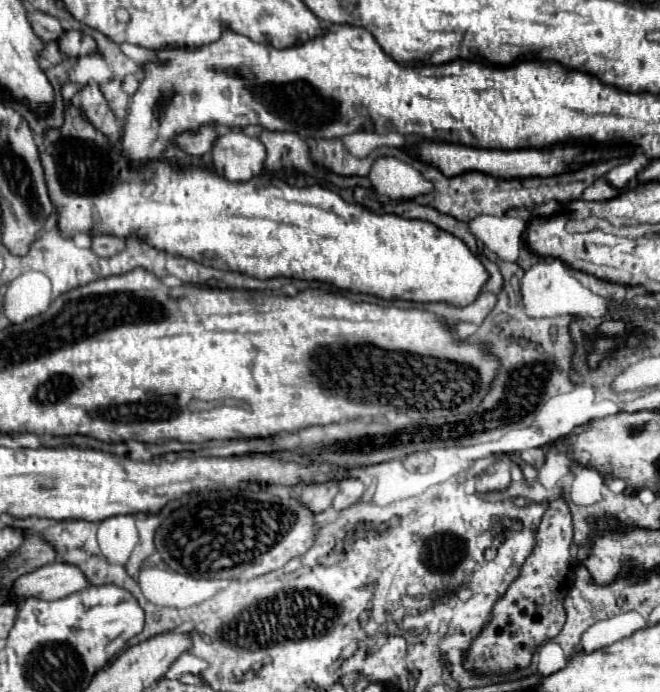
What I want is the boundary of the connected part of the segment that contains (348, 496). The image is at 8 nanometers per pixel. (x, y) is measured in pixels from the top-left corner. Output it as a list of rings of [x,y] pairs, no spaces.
[[[354,477],[342,479],[342,481],[340,481],[340,491],[338,491],[332,507],[334,507],[336,511],[344,511],[344,509],[352,507],[354,503],[360,501],[364,489],[366,489],[366,487],[364,487],[364,483],[362,483],[360,479],[354,479]]]

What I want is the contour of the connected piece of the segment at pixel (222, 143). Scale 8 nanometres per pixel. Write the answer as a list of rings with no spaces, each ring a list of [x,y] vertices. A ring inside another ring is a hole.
[[[228,131],[226,135],[220,135],[212,147],[214,171],[228,181],[248,181],[252,179],[252,175],[258,175],[264,165],[264,155],[266,155],[266,149],[260,143],[260,139],[248,137],[242,131]]]

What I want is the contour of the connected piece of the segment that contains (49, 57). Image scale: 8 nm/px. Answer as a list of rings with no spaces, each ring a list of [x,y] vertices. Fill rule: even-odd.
[[[44,43],[44,49],[42,49],[40,57],[46,59],[46,61],[50,61],[50,63],[58,63],[58,61],[64,59],[64,55],[58,49],[58,43]]]

